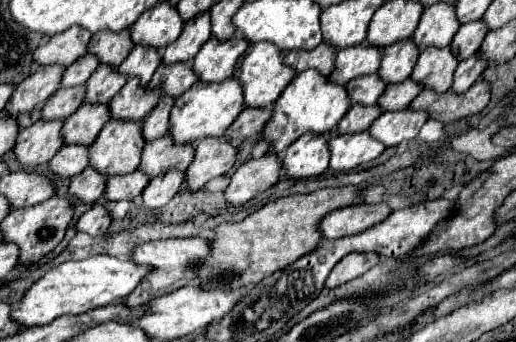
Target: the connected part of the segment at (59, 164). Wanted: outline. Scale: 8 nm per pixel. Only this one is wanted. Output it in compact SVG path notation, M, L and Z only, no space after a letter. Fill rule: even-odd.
M66 144L58 150L56 158L50 160L50 170L58 176L70 178L80 174L88 166L88 146L84 144Z

